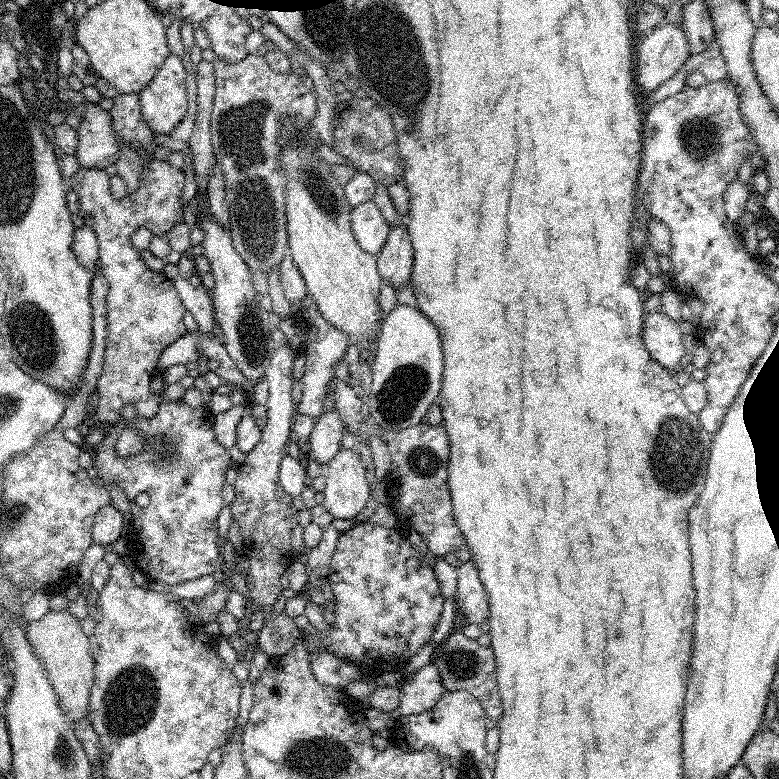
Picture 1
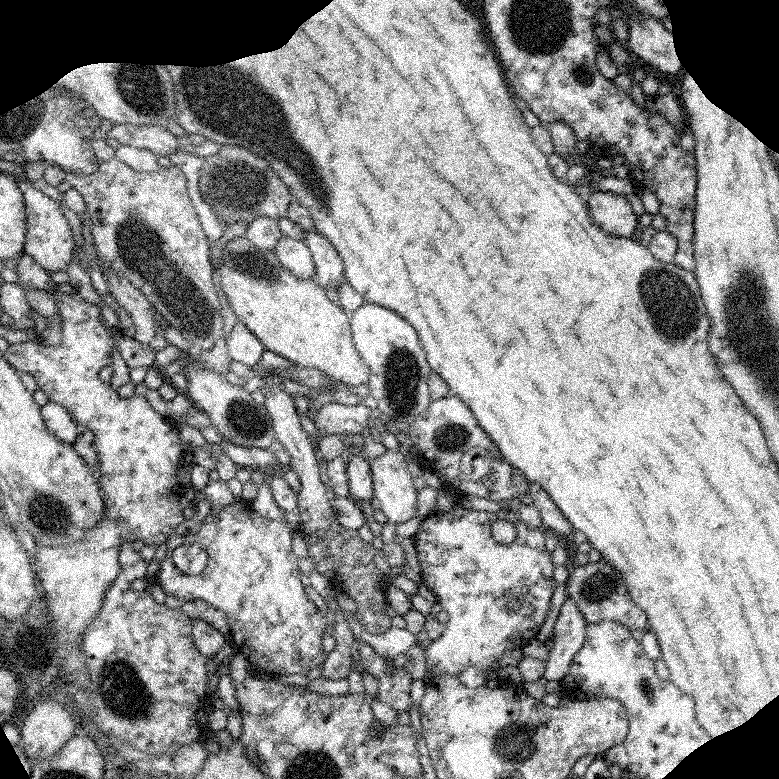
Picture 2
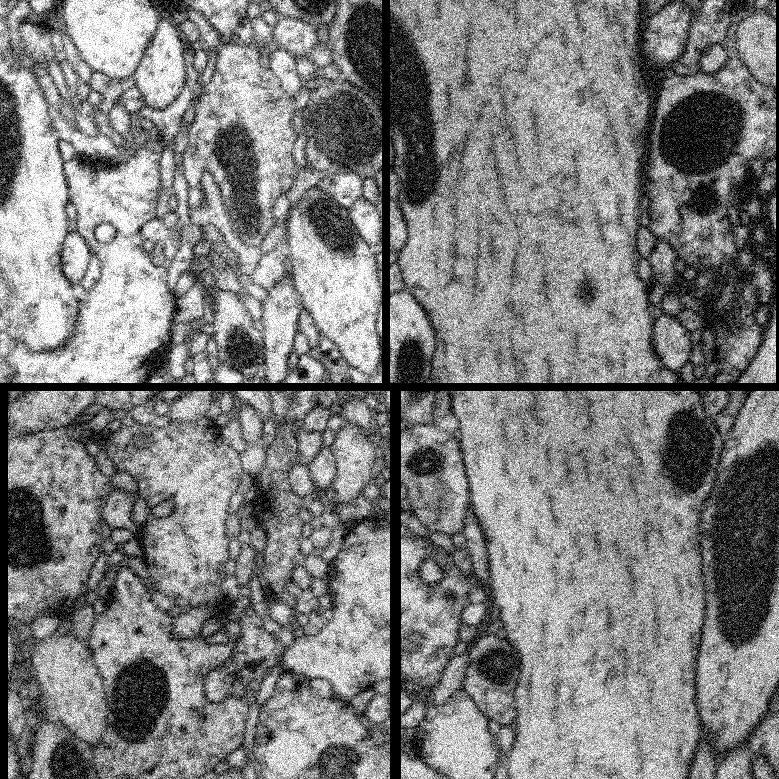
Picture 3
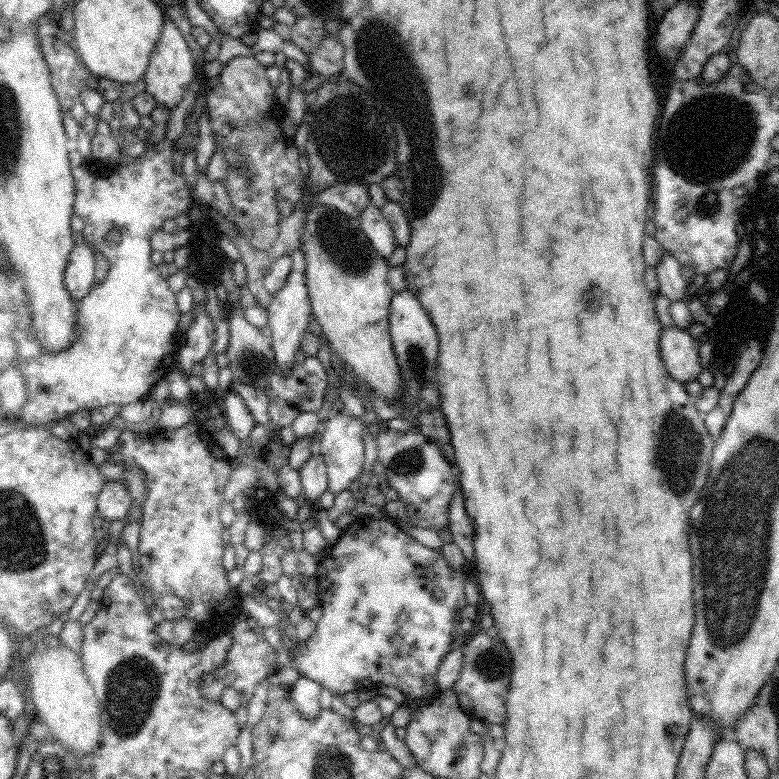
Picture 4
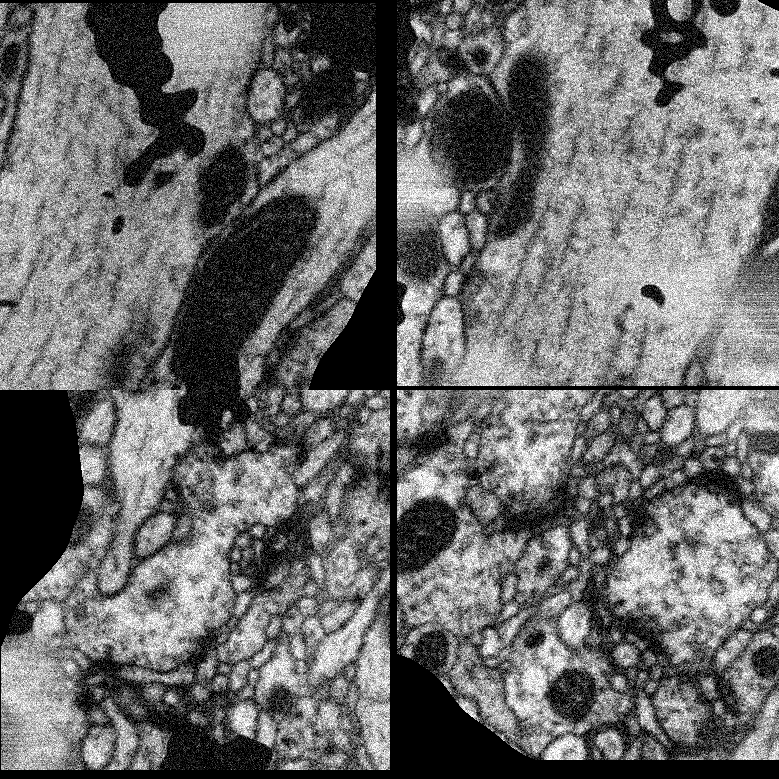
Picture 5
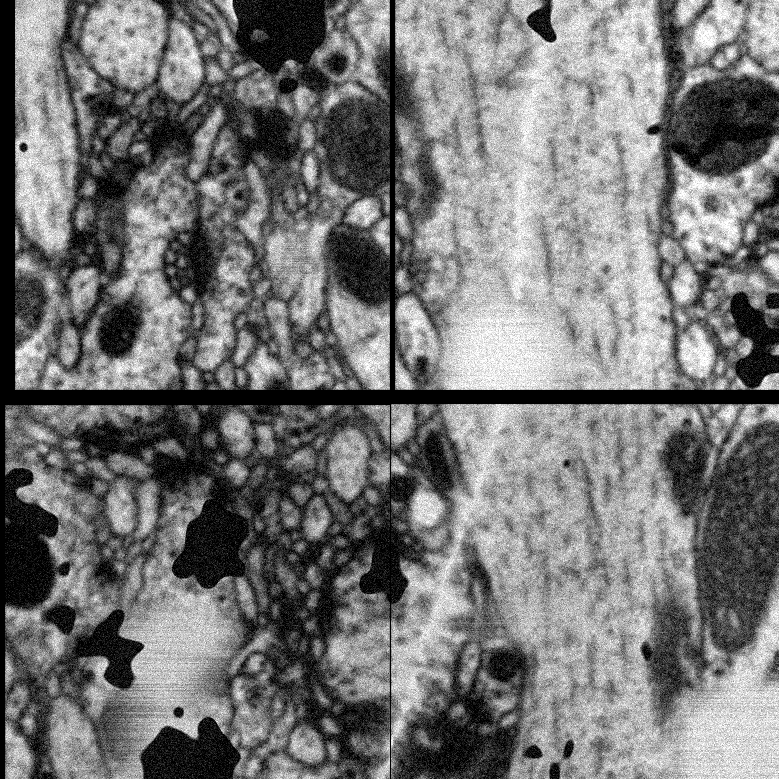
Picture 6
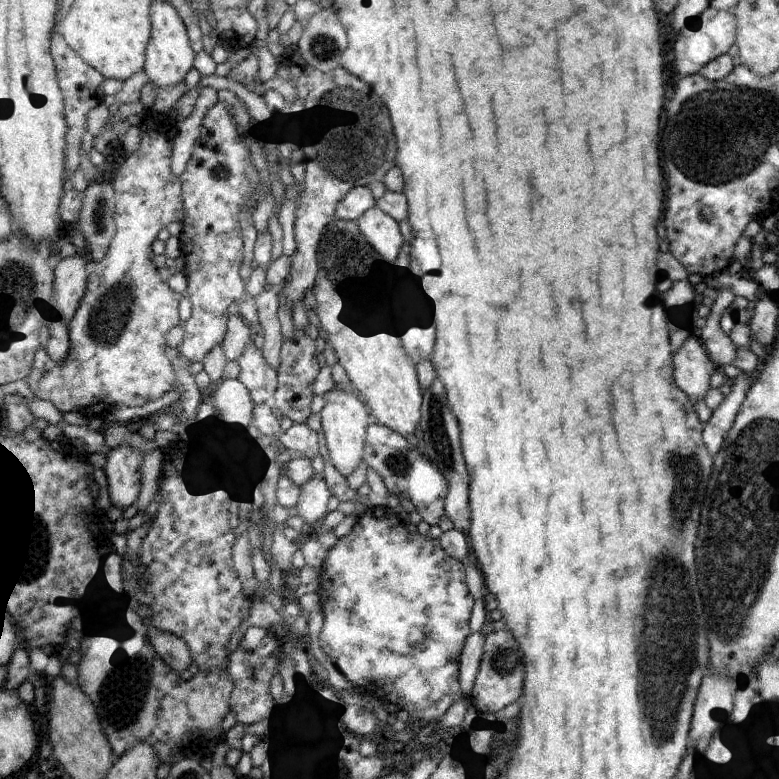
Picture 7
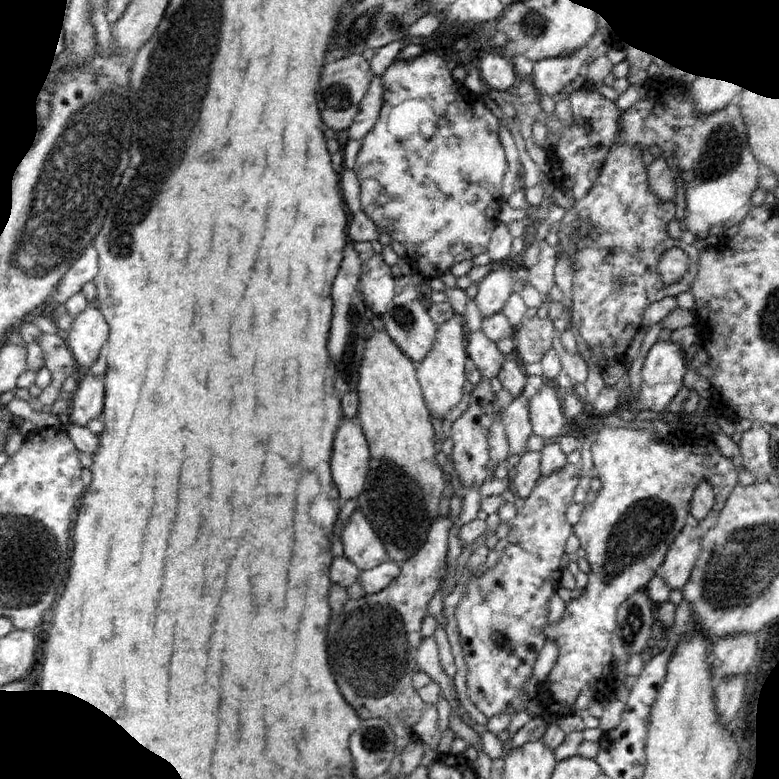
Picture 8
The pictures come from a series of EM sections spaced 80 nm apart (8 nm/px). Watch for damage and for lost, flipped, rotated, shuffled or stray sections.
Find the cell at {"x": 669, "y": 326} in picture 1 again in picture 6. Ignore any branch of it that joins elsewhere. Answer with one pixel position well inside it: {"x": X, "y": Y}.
{"x": 697, "y": 355}

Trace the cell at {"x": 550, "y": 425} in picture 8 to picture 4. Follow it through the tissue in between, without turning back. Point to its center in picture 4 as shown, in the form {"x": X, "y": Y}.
{"x": 238, "y": 416}

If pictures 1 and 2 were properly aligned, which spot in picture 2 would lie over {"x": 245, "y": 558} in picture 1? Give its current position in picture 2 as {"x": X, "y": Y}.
{"x": 346, "y": 607}

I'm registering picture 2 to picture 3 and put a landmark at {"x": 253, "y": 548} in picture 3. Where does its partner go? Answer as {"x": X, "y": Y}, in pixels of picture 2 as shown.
{"x": 340, "y": 597}

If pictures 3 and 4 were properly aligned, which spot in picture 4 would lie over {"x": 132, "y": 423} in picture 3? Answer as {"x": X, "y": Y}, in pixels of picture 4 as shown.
{"x": 124, "y": 422}

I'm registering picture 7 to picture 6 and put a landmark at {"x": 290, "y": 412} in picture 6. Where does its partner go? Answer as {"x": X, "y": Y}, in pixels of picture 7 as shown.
{"x": 288, "y": 387}

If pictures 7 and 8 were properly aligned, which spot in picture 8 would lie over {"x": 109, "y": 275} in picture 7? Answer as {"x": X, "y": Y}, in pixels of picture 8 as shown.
{"x": 636, "y": 565}

